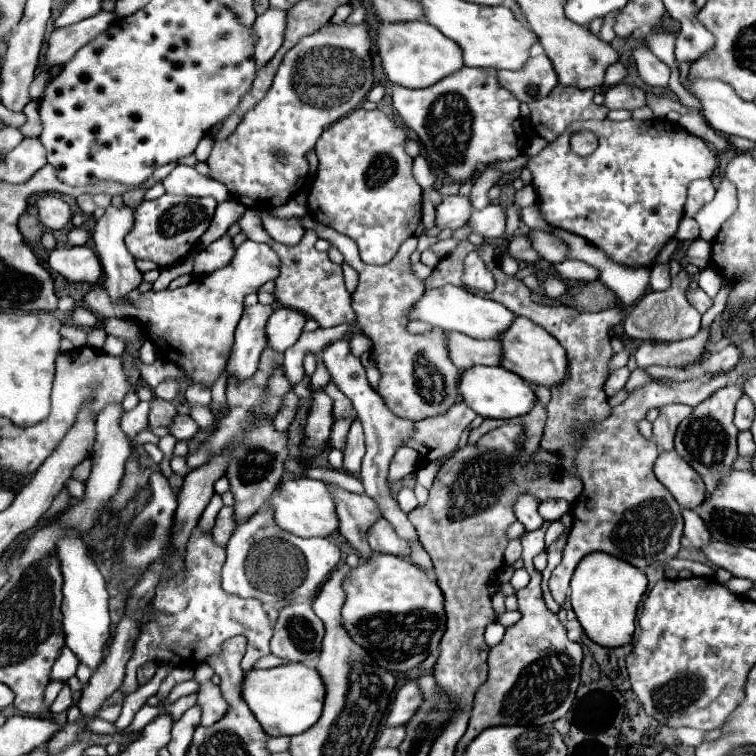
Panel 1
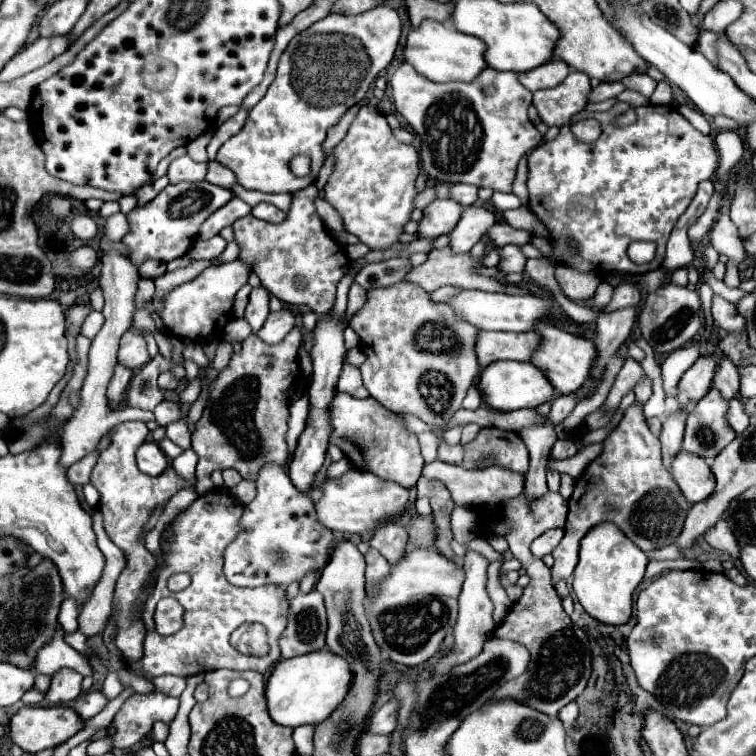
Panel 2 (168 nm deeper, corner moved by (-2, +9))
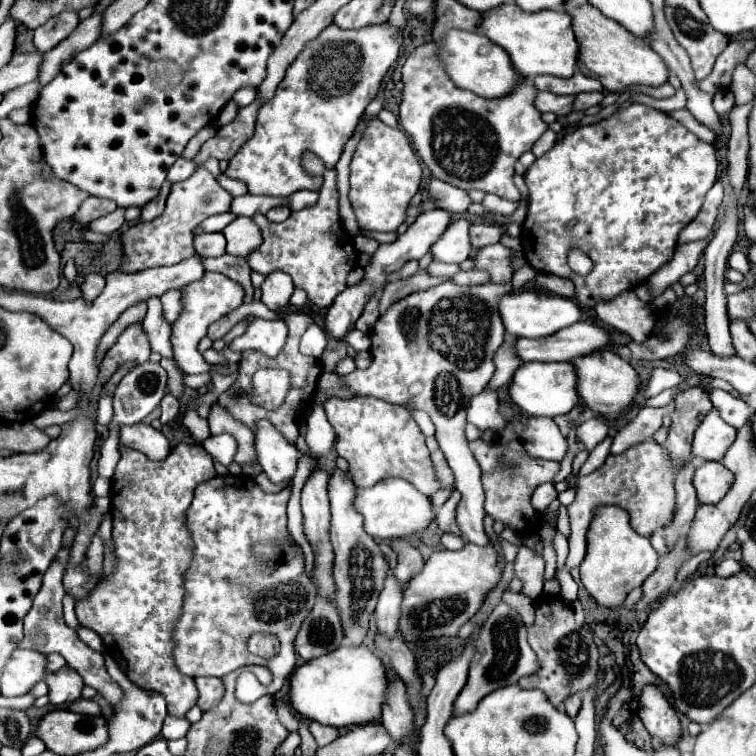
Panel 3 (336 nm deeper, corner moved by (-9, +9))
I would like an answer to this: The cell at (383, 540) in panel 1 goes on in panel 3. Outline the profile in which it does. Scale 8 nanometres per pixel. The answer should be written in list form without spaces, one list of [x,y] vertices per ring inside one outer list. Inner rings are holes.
[[[394,539],[390,541],[390,547],[396,551],[398,555],[398,565],[394,569],[394,577],[406,585],[418,571],[422,571],[422,555],[416,547],[412,547],[408,541],[400,541],[400,539]]]

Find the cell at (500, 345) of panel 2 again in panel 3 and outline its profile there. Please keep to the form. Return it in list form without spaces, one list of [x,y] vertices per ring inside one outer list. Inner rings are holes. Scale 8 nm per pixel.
[[[580,321],[546,339],[518,339],[516,351],[524,361],[554,363],[602,351],[610,345],[610,341],[612,335],[608,329],[590,321]]]

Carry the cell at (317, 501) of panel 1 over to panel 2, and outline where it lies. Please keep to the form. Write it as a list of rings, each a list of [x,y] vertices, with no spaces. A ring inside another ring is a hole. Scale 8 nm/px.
[[[349,469],[339,479],[323,481],[323,495],[315,503],[315,511],[319,523],[331,531],[363,533],[363,531],[373,531],[379,523],[385,523],[391,517],[397,517],[405,509],[407,501],[409,501],[409,491],[405,487],[393,481],[385,481],[369,471]]]

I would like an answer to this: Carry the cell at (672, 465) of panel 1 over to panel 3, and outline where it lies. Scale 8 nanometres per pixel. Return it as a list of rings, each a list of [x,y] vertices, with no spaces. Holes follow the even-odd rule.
[[[706,461],[696,467],[694,487],[698,493],[698,501],[702,505],[714,505],[724,499],[726,491],[730,491],[734,483],[734,475],[718,461]]]

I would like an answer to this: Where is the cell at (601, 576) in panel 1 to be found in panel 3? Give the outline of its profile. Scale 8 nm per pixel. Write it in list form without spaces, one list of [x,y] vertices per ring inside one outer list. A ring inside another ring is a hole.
[[[618,505],[596,507],[586,533],[586,557],[580,563],[582,585],[600,605],[618,607],[632,589],[640,587],[646,577],[656,571],[658,553],[650,545],[648,537],[638,535],[630,527],[628,511]]]

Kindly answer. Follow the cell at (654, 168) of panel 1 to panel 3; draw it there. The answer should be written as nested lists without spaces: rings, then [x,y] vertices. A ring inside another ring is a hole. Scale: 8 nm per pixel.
[[[634,103],[604,121],[580,125],[558,139],[524,175],[528,185],[528,215],[520,235],[524,257],[538,273],[570,279],[576,285],[578,303],[594,307],[608,301],[634,289],[672,259],[680,231],[702,209],[706,193],[716,183],[716,173],[714,145],[700,141],[682,123],[652,107]],[[570,221],[574,221],[574,227],[568,227]],[[570,249],[586,253],[594,261],[594,271],[584,277],[576,275],[568,267]]]

